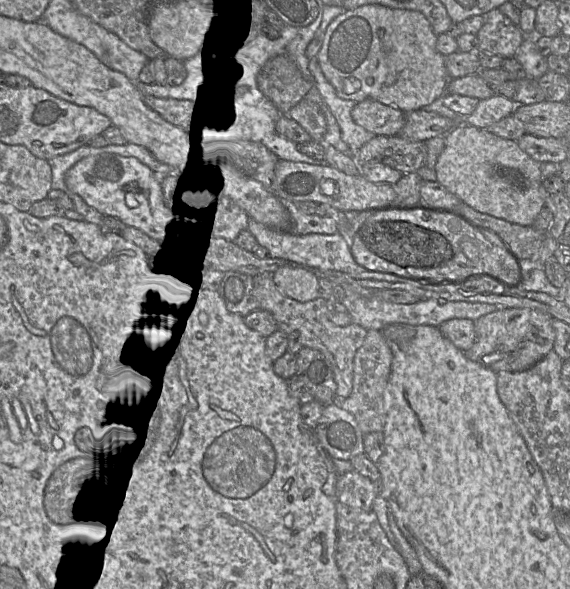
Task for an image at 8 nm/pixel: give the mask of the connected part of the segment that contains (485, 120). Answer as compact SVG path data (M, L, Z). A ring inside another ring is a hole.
M494 94L490 98L479 100L473 113L465 118L465 123L479 129L487 129L511 115L515 107L513 100Z

